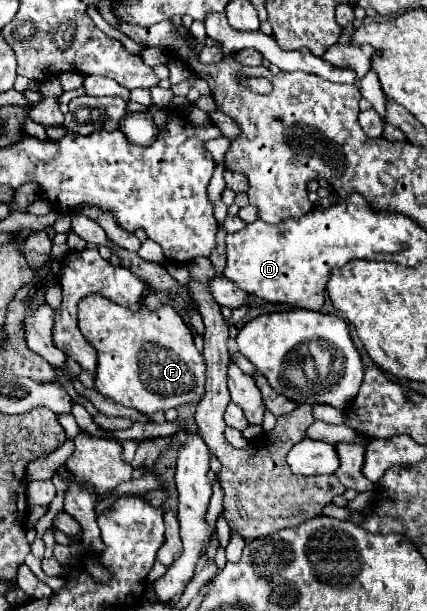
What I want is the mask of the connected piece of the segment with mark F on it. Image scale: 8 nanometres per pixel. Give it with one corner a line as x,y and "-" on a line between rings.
88,296
78,304
78,326
84,338
98,352
98,366
94,388
112,398
118,404
126,404
140,414
154,414
158,410
178,408
182,404
198,404
206,392
206,364
202,352
194,344
194,334
172,306
162,306
158,312
148,312
142,306
138,312
130,312
102,296

